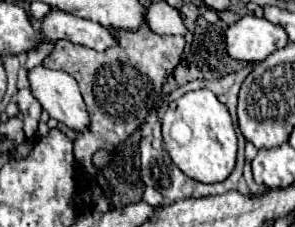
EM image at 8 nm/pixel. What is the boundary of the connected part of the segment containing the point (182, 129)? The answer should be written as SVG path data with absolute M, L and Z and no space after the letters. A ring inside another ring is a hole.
M195 90L183 94L179 100L169 102L169 108L163 116L163 144L183 168L185 176L191 176L199 182L221 182L225 180L231 170L235 168L235 154L237 154L237 136L231 122L231 116L217 100L217 96L211 90Z

